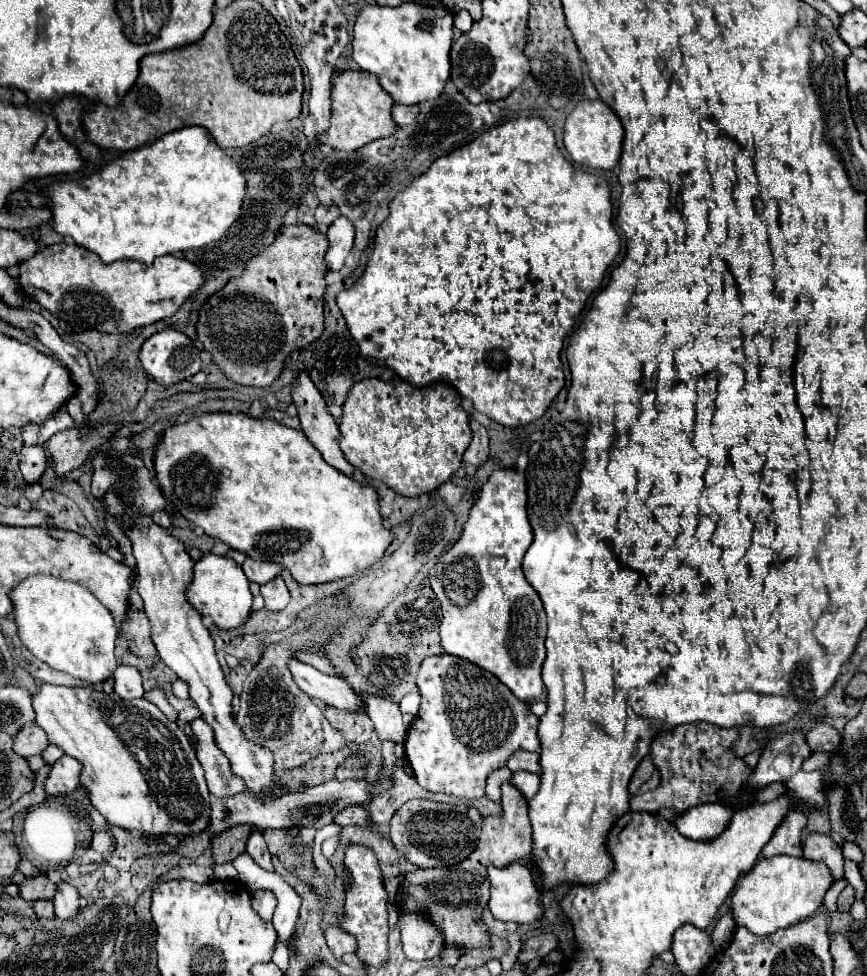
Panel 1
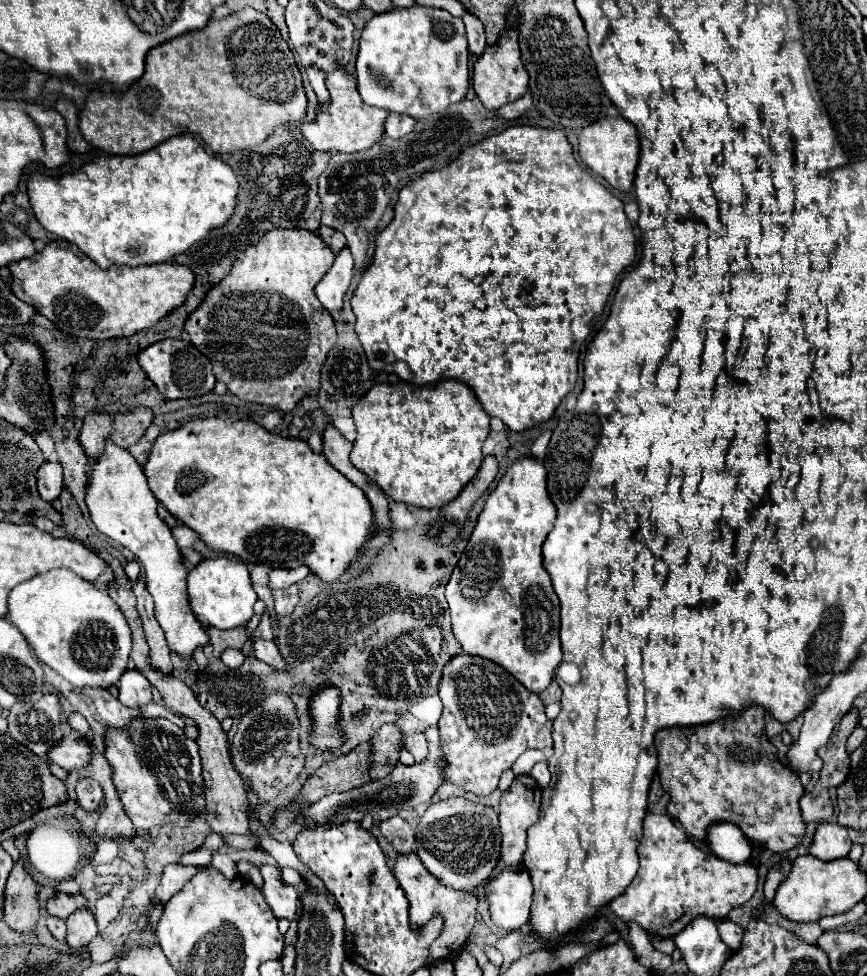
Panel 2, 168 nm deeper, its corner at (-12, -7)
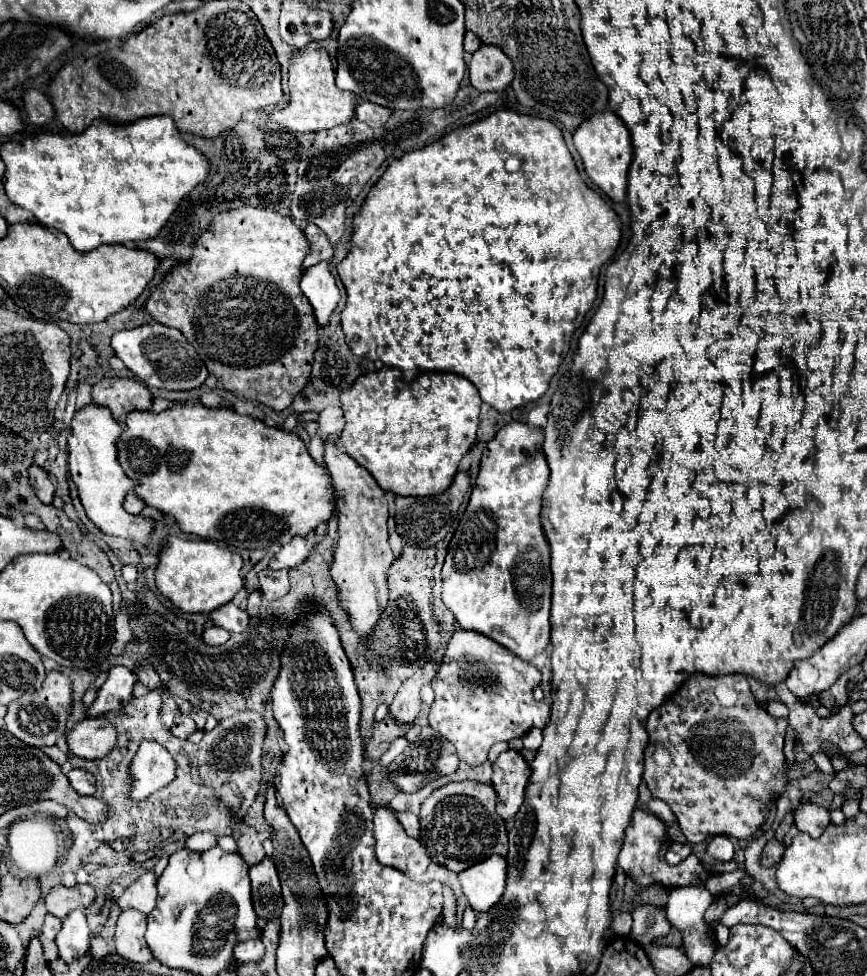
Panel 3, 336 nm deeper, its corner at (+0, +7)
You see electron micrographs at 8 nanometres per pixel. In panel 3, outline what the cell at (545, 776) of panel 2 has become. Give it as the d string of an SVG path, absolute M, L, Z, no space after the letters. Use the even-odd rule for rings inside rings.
M541 728L529 730L527 736L523 736L523 744L525 744L527 748L539 748L539 746L541 746L541 740L543 740L543 730L541 730Z

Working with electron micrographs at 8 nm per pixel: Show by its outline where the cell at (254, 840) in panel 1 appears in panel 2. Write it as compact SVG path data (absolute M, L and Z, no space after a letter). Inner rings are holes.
M263 864L261 866L261 876L263 876L263 894L267 904L271 906L273 914L277 918L287 918L287 920L295 920L297 914L297 898L299 892L295 886L289 886L281 880L279 868Z

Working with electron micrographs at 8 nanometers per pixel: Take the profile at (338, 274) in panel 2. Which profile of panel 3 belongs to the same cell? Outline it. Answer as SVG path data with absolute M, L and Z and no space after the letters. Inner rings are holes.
M319 262L307 268L301 278L301 290L313 306L319 328L323 328L339 302L339 290L335 286L335 278L329 272L329 262Z

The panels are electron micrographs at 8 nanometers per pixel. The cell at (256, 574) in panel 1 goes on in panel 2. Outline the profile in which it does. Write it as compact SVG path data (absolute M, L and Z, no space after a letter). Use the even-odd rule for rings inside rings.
M299 566L299 568L293 568L293 570L273 570L269 574L269 588L271 590L279 590L279 588L289 588L291 584L297 584L301 582L305 576L309 574L309 568L307 566Z

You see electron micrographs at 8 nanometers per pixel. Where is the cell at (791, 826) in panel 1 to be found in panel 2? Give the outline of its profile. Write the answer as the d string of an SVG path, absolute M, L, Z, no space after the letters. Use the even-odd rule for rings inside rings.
M751 706L733 718L723 718L717 722L687 726L687 728L663 728L655 736L655 748L659 758L659 778L661 786L669 792L671 800L667 804L667 814L677 818L683 828L697 840L705 840L707 828L719 820L739 826L749 840L761 840L771 852L785 854L799 846L805 838L805 822L799 810L799 798L803 786L795 772L789 772L775 756L775 746L769 744L765 736L763 708Z

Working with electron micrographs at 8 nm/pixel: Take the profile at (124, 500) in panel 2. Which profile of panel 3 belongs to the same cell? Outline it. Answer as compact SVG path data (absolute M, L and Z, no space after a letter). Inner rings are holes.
M95 402L83 406L75 412L75 416L69 422L71 436L69 436L69 472L71 480L77 484L81 504L89 516L89 520L99 526L105 534L115 534L127 540L135 540L139 544L149 544L149 534L155 528L155 522L151 518L133 516L123 510L125 494L133 490L137 484L135 480L129 480L125 472L121 470L117 462L117 438L123 432L121 424L113 418L111 410L107 406L99 406Z

